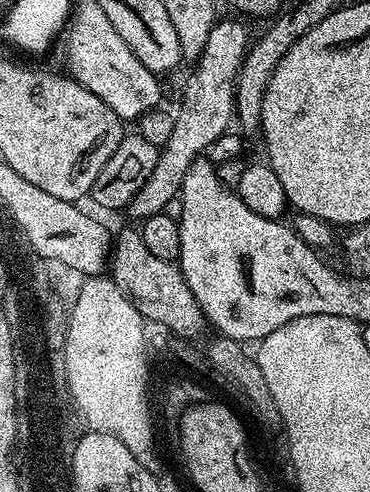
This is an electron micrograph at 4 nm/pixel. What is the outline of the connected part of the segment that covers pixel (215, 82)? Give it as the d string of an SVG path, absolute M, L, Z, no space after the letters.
M225 17L214 23L211 37L207 37L207 45L203 45L203 53L192 64L193 72L185 83L181 104L173 115L174 129L171 137L159 148L157 164L151 177L147 177L147 181L133 198L131 212L133 211L137 221L162 214L167 201L180 196L183 179L191 161L206 154L209 146L219 141L219 137L226 134L234 122L233 95L237 92L237 70L241 68L245 52L251 46L251 35L249 39L244 25L231 18Z

